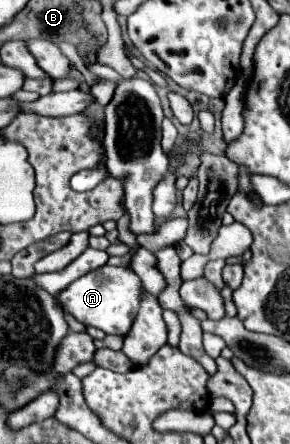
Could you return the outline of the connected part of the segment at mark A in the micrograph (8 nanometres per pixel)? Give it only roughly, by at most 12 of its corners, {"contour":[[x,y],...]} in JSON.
{"contour":[[101,266],[59,292],[81,324],[123,336],[137,316],[141,280]]}

